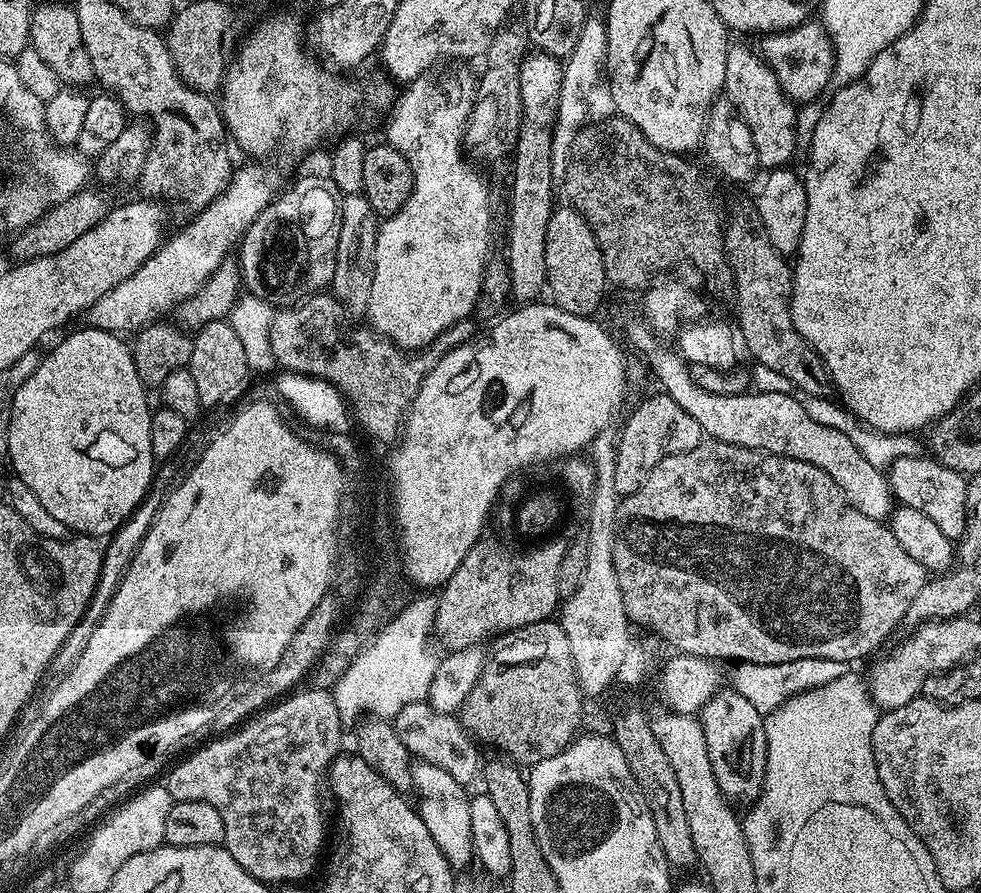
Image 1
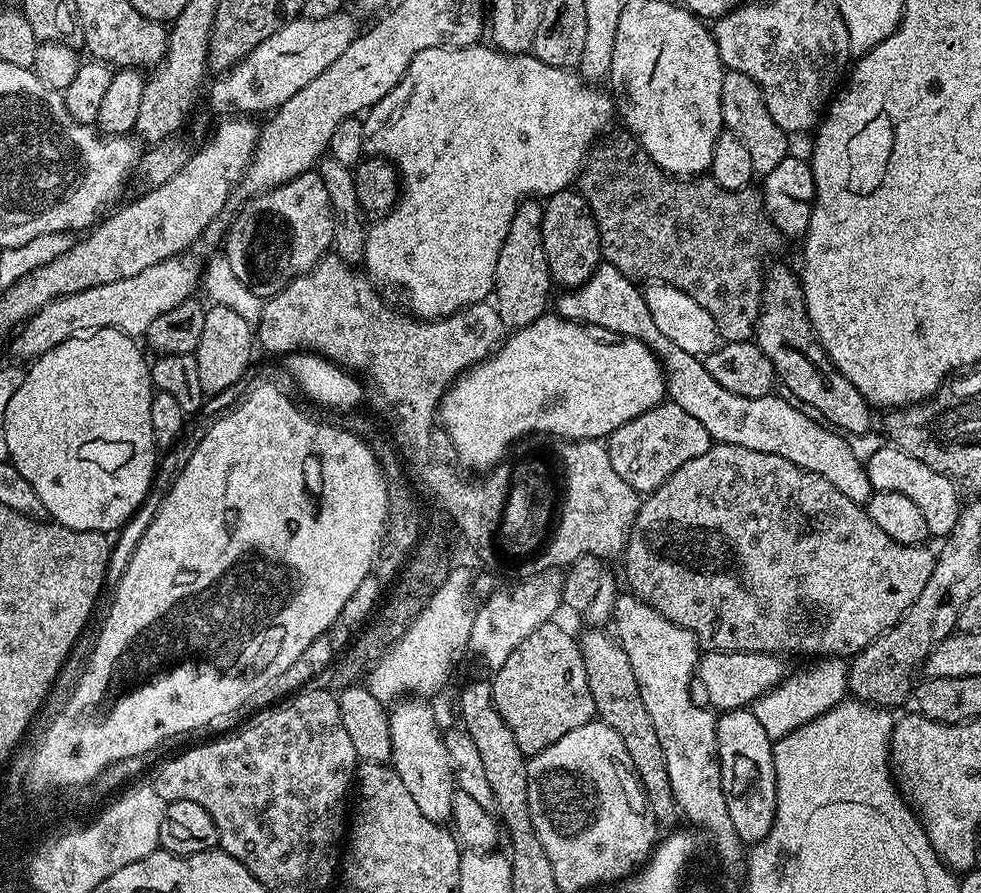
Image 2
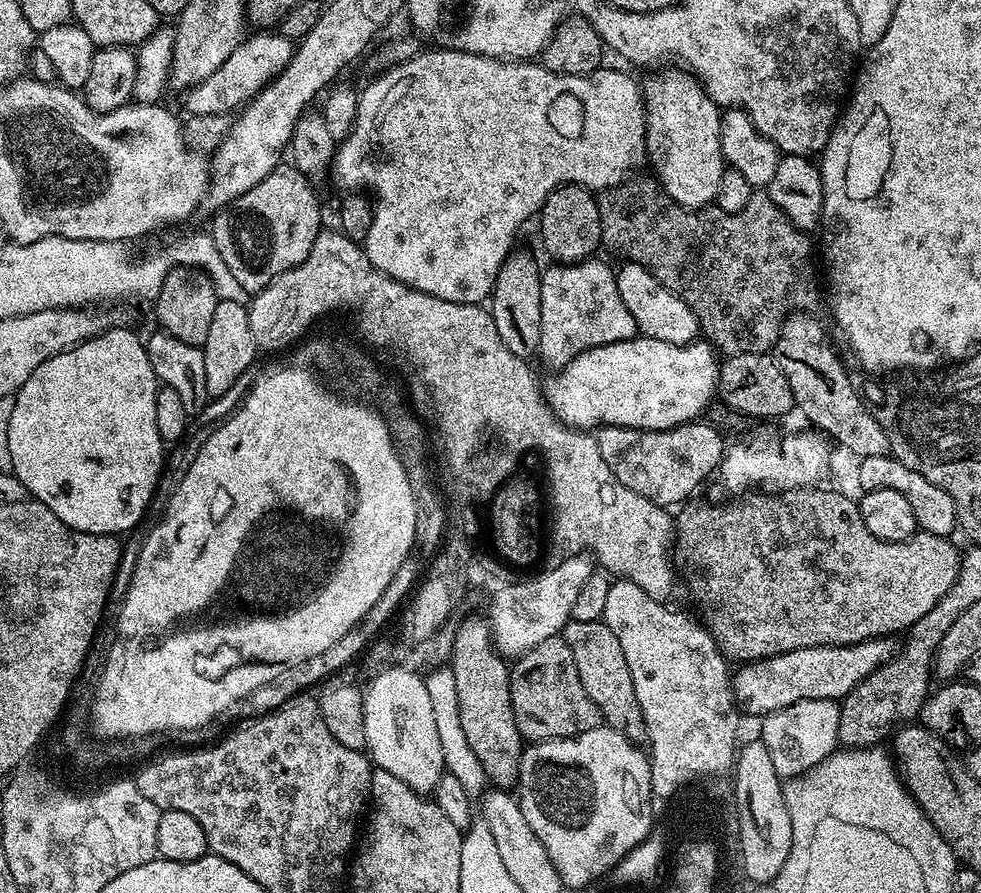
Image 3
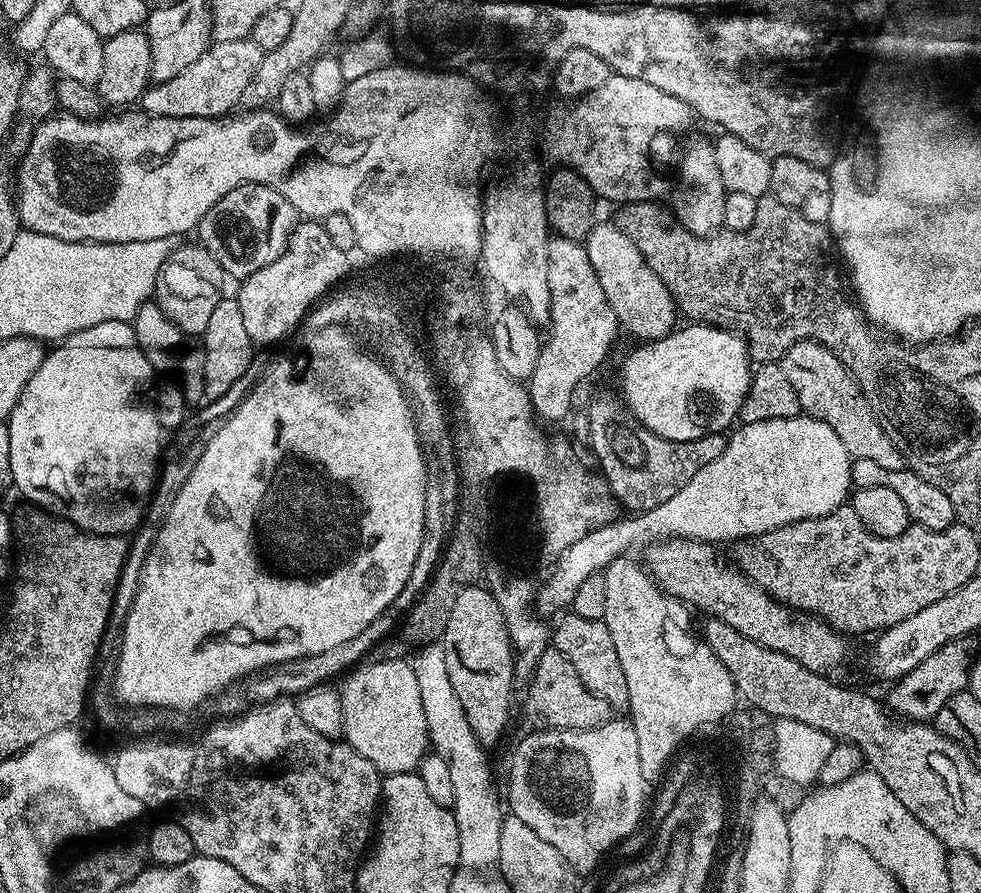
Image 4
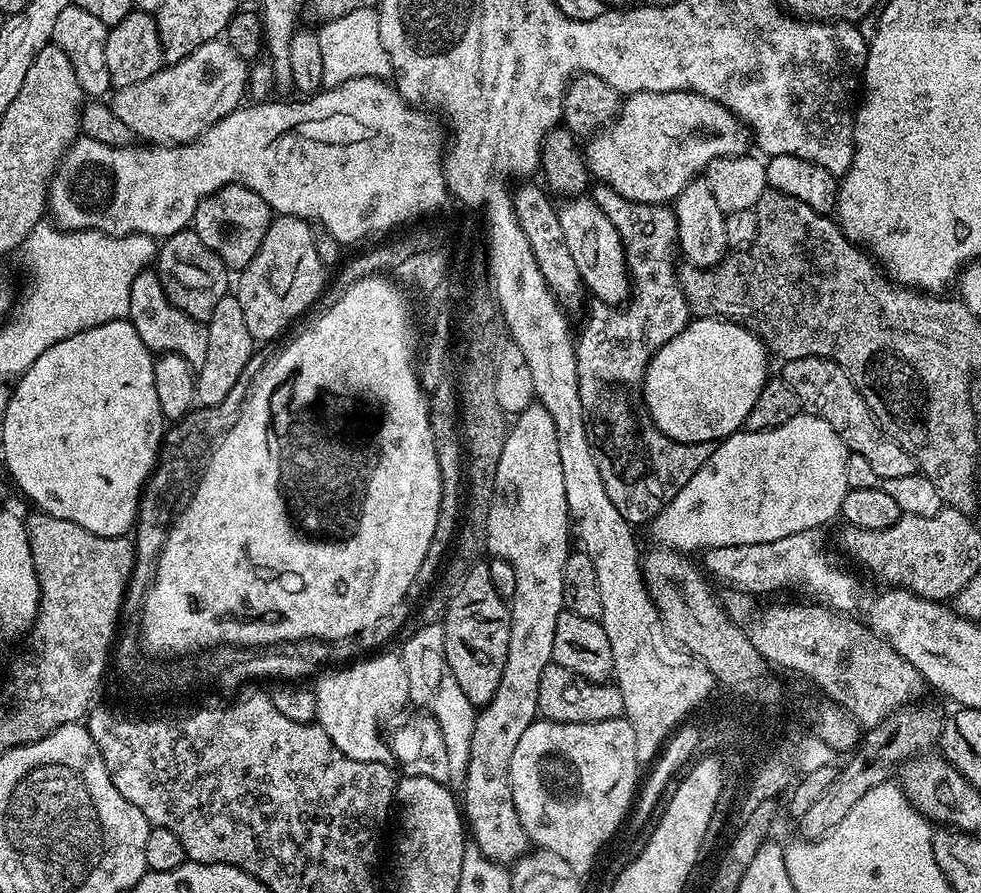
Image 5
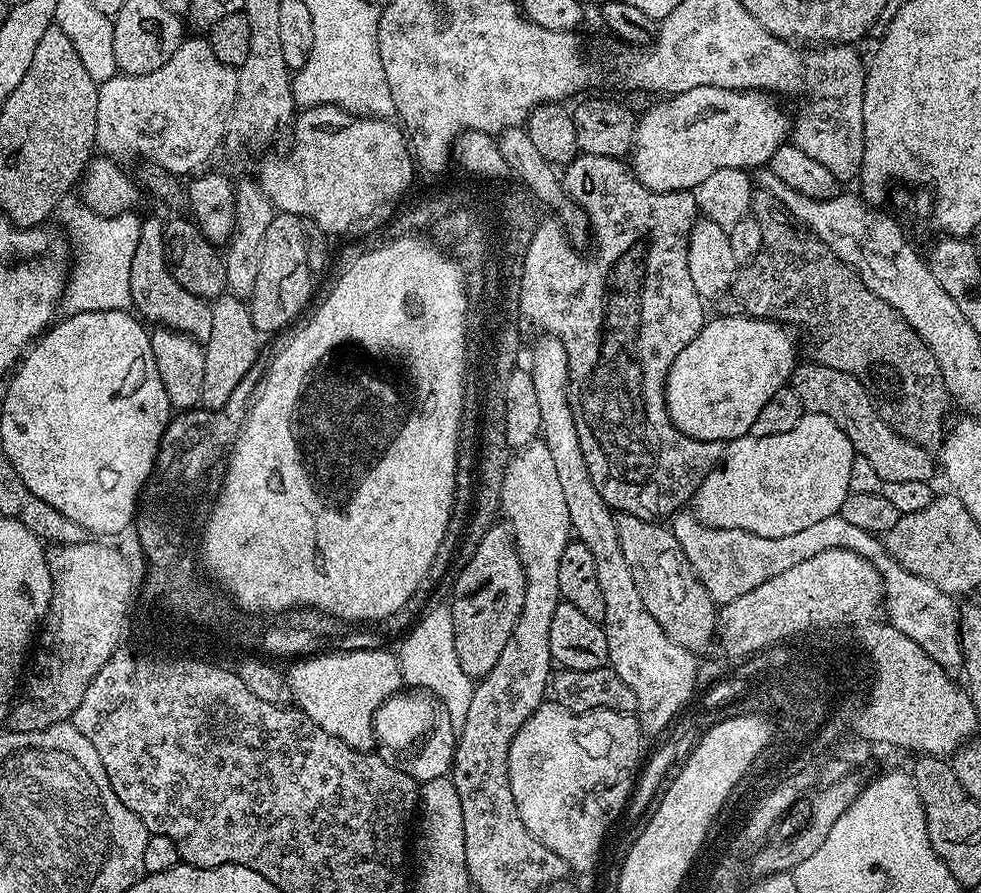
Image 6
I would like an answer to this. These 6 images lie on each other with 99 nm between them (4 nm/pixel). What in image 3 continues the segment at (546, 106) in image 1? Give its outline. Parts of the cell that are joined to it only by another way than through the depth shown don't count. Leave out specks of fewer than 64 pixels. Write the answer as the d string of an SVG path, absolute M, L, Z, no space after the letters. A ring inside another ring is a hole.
M513 250L504 259L502 270L498 270L498 278L492 287L490 311L494 318L494 326L498 326L498 334L502 342L506 342L506 350L510 354L532 358L537 355L542 334L542 282L539 264L528 252Z

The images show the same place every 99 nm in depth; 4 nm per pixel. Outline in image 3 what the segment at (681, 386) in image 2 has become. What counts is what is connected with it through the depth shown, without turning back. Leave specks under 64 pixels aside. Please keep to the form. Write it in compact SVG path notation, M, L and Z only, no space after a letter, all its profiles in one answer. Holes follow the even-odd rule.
M589 258L576 264L552 262L541 271L542 282L542 334L538 349L539 359L549 364L549 369L559 370L588 348L597 348L603 344L613 344L617 338L631 338L637 335L638 329L634 314L626 308L622 294L618 292L616 272L604 260Z

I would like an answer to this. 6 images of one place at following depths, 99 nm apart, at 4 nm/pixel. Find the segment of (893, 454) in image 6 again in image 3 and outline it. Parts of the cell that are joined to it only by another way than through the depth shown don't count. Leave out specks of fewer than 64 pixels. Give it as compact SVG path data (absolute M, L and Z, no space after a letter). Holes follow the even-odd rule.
M793 312L787 316L778 334L778 342L770 353L782 374L786 374L786 382L790 382L795 407L798 412L800 408L813 429L833 441L836 439L856 458L889 455L888 439L876 421L875 411L871 407L868 409L863 398L856 393L843 362L836 357L823 326L814 317L806 312Z

